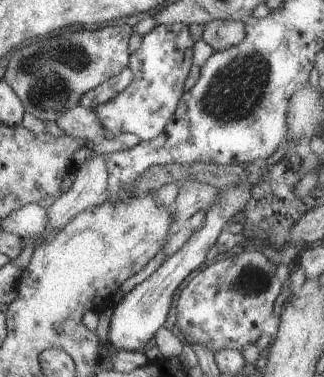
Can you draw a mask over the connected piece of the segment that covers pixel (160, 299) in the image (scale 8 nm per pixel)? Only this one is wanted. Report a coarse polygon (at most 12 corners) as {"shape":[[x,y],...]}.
{"shape":[[230,186],[203,226],[115,306],[108,348],[141,351],[181,282],[251,196]]}

